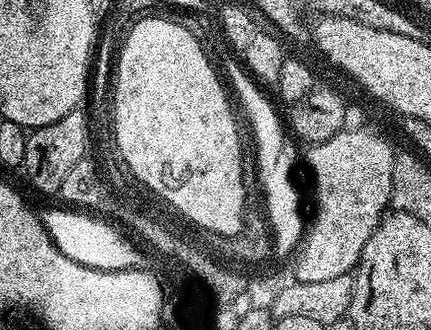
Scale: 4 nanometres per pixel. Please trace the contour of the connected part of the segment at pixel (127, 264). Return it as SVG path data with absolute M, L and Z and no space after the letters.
M48 209L39 214L52 243L71 260L78 261L88 268L103 271L137 270L147 266L145 255L128 238L112 227L111 222L82 211L74 211Z

